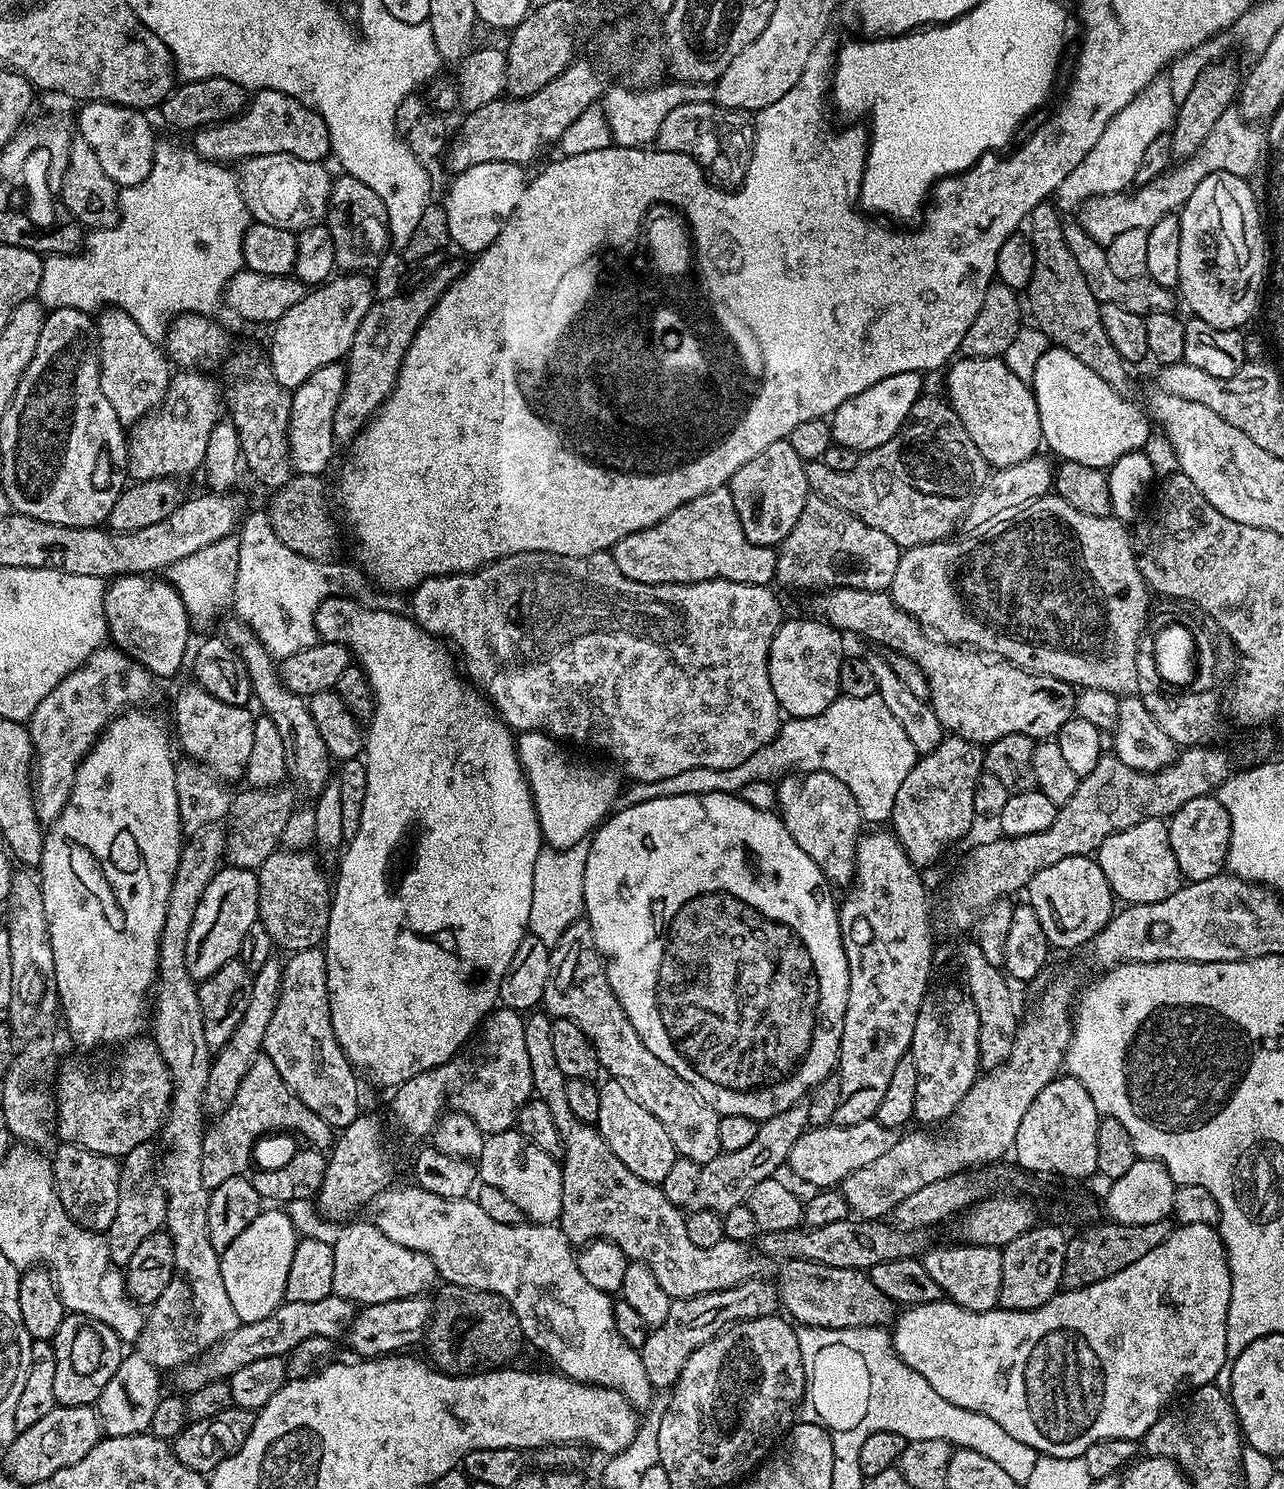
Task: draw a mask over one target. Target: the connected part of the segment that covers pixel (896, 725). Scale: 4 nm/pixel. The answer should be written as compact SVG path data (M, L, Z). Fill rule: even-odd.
M843 694L837 696L829 708L817 716L801 716L788 718L783 721L780 732L772 739L770 744L764 744L746 762L736 766L736 772L730 772L727 768L719 768L717 772L693 772L682 770L674 778L666 778L658 782L636 782L631 786L626 798L628 804L641 804L654 798L663 796L685 796L686 794L710 794L711 792L743 793L747 784L755 780L768 780L771 776L783 778L799 770L801 773L825 772L831 776L837 776L839 780L849 788L861 809L866 810L866 816L872 820L887 821L896 808L898 790L902 790L902 784L906 782L906 776L915 766L918 759L918 745L910 738L903 719L894 711L893 705L884 701L883 695L867 696L866 698L854 698Z

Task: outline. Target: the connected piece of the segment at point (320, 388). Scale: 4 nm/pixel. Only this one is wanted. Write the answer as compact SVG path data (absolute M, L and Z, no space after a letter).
M343 363L327 364L314 370L314 374L310 374L310 378L306 378L306 382L302 382L302 386L292 392L288 449L292 467L301 476L323 477L332 460L332 451L337 451L334 410L338 410L338 398L342 398L345 371Z

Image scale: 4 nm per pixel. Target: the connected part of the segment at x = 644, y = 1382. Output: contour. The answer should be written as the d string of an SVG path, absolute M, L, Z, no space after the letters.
M389 1186L379 1192L367 1205L371 1223L375 1224L390 1242L418 1250L431 1258L436 1265L439 1279L453 1288L476 1288L480 1292L493 1292L507 1300L508 1305L520 1323L520 1330L525 1341L536 1348L541 1348L557 1364L565 1376L583 1384L597 1384L599 1388L613 1388L623 1393L632 1403L645 1404L648 1401L648 1386L651 1384L646 1372L640 1372L642 1364L636 1364L638 1356L632 1356L628 1349L632 1346L625 1333L616 1325L616 1308L612 1305L613 1297L590 1286L582 1278L582 1270L576 1261L573 1241L556 1224L503 1224L494 1222L486 1210L475 1199L451 1200L438 1194L430 1194L419 1186L396 1188Z

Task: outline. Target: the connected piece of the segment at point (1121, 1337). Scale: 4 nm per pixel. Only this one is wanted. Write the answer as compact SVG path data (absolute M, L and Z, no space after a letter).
M1180 1224L1173 1227L1166 1242L1162 1242L1162 1246L1154 1246L1150 1254L1142 1254L1142 1258L1126 1266L1126 1270L1118 1270L1118 1274L1087 1284L1085 1288L1069 1287L1067 1290L1061 1290L1041 1308L1019 1312L1013 1308L997 1306L991 1312L975 1312L953 1303L948 1298L930 1301L929 1304L913 1304L905 1311L908 1313L901 1320L899 1317L895 1321L896 1332L891 1333L892 1347L901 1360L906 1361L915 1372L922 1374L934 1386L934 1390L938 1390L942 1398L948 1399L954 1406L988 1415L1014 1438L1020 1439L1045 1457L1058 1459L1083 1457L1084 1453L1090 1450L1090 1446L1114 1438L1139 1441L1169 1407L1168 1396L1176 1396L1179 1392L1191 1393L1193 1390L1203 1388L1205 1384L1213 1383L1217 1379L1216 1375L1223 1368L1225 1371L1229 1363L1228 1311L1232 1297L1232 1274L1231 1266L1228 1265L1228 1250L1224 1246L1224 1237L1216 1231L1217 1229L1211 1224Z

